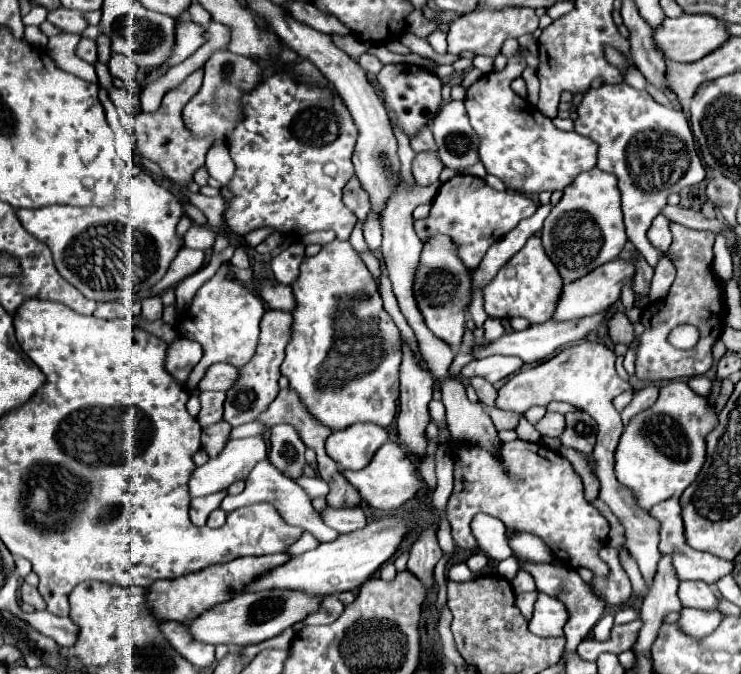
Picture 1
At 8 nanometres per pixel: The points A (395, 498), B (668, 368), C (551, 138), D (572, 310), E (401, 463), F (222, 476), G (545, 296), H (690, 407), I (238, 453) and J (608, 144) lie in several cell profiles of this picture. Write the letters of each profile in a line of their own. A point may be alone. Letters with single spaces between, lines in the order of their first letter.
A E
B
C
D
F I
G
H
J

